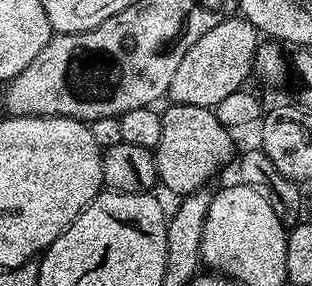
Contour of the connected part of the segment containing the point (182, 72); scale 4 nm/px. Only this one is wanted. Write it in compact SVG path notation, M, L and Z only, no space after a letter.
M233 17L233 25L239 25L241 29L241 47L237 49L225 49L223 43L215 43L217 35L215 33L205 33L181 57L181 65L177 65L177 73L173 73L173 81L169 85L167 95L171 103L180 103L181 105L197 105L198 107L214 108L229 93L240 90L247 78L253 75L255 66L255 51L251 48L251 39L261 39L261 37L251 37L255 27L247 19L242 17Z

